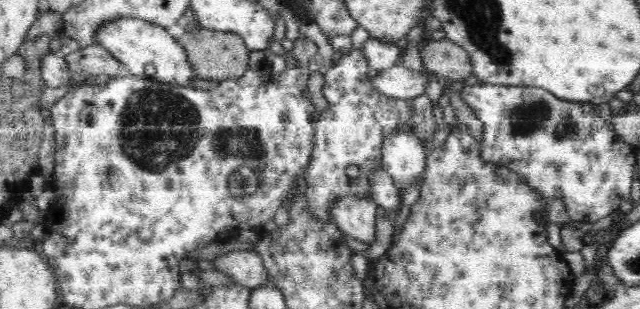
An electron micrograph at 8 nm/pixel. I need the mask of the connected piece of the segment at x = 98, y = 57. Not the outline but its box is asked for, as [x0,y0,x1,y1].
[65,42,120,77]

